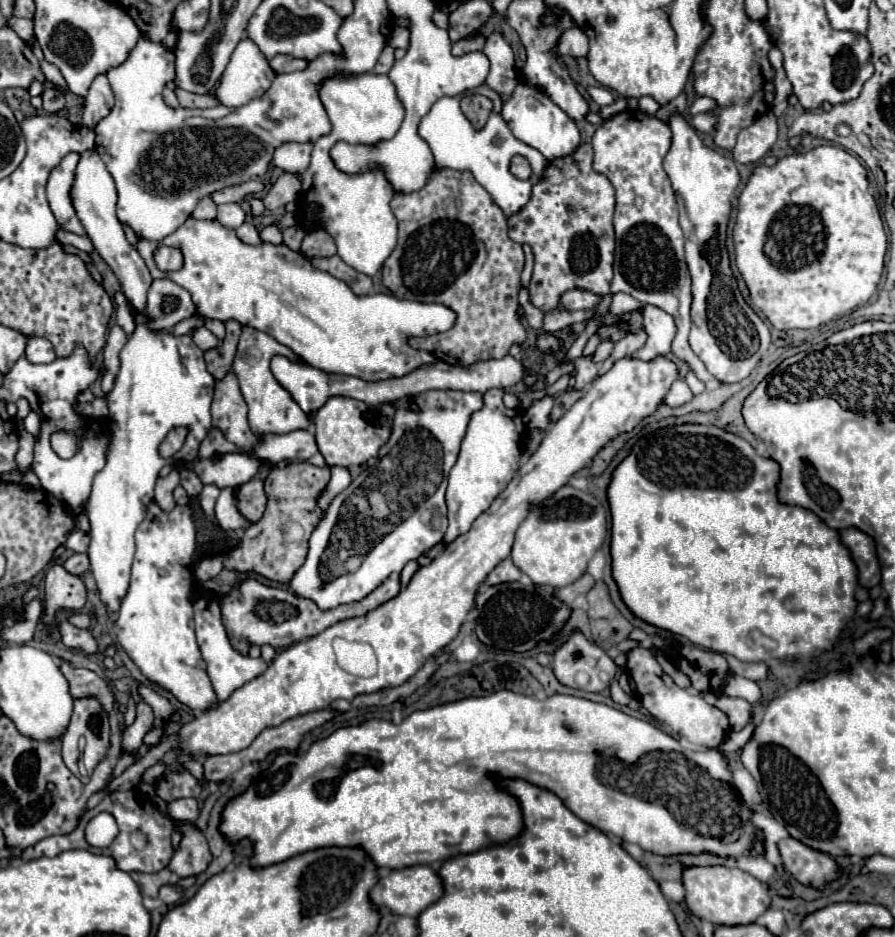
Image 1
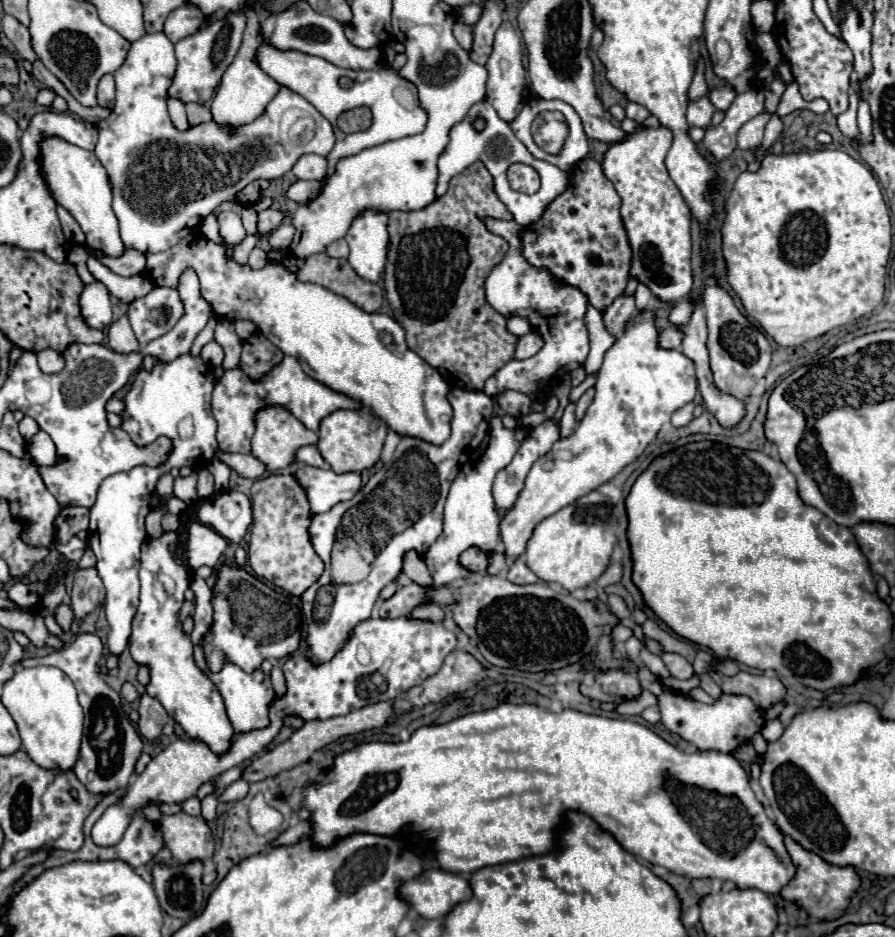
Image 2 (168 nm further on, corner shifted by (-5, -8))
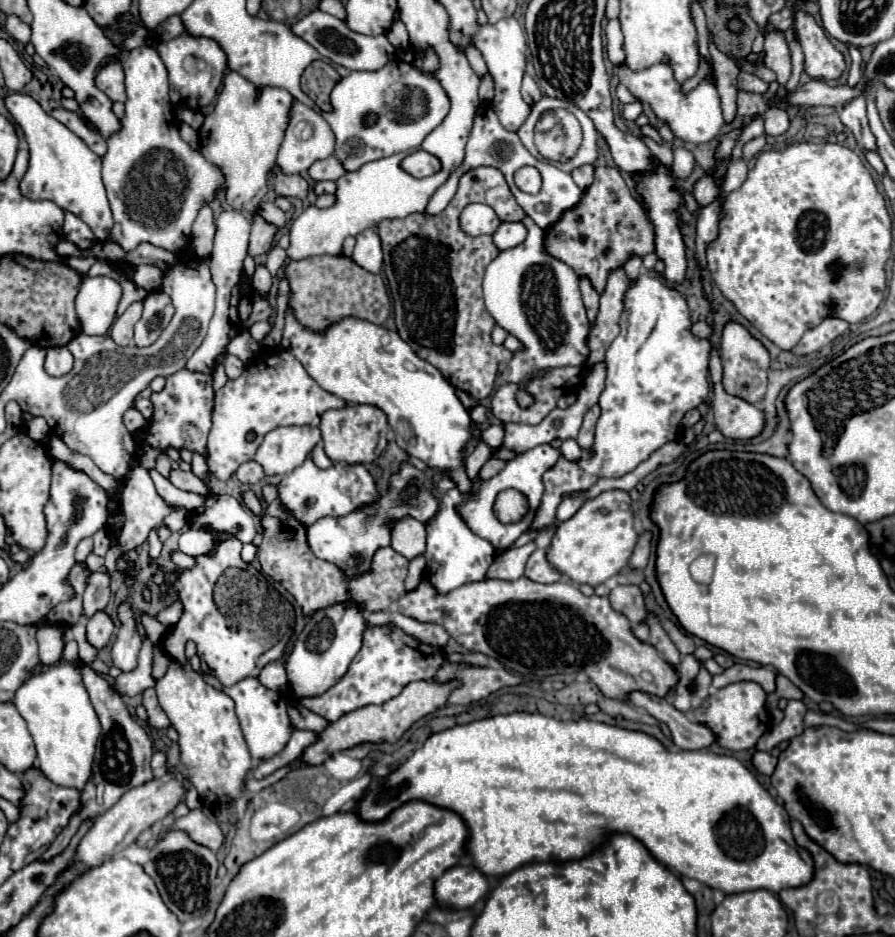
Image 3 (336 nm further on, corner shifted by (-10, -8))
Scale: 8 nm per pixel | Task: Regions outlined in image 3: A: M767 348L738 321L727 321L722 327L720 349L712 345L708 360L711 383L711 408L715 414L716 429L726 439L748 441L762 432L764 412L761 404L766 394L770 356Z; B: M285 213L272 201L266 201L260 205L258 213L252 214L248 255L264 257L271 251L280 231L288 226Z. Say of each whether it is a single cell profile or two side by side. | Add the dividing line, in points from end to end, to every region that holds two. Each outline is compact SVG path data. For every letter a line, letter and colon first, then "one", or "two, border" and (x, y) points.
A: two, border (719, 350), (721, 385), (723, 388), (733, 395), (758, 404)
B: two, border (258, 213), (270, 221), (279, 231)

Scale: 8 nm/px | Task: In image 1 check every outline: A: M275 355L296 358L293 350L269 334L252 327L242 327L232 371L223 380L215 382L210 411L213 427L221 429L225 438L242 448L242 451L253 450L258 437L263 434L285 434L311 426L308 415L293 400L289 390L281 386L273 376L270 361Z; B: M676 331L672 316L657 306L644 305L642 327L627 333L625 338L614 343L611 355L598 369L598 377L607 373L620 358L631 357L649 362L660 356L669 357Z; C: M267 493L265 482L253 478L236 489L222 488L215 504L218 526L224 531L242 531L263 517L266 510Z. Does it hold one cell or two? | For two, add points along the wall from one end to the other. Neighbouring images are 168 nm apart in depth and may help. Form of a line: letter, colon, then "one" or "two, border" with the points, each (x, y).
A: two, border (232, 370), (237, 379), (242, 398), (247, 406), (247, 420), (250, 430), (257, 437)
B: two, border (642, 326), (646, 334), (646, 340), (630, 356)
C: two, border (234, 489), (233, 494), (236, 508), (244, 517), (252, 522)

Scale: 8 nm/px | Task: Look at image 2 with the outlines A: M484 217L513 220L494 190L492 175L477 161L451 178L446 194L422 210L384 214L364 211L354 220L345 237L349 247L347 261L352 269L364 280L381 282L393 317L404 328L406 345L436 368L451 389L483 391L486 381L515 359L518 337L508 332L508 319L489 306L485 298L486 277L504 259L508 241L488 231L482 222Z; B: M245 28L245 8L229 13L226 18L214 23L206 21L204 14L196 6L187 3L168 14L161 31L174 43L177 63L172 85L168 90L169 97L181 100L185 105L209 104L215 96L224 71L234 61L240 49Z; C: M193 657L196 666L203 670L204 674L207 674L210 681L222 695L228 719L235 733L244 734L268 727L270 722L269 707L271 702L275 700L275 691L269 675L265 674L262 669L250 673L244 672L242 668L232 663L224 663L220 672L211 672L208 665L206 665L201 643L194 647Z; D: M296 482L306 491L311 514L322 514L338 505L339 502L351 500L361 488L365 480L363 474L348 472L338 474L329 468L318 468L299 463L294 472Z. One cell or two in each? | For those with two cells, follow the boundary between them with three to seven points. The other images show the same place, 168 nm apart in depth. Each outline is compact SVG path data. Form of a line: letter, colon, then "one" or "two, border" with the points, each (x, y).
A: two, border (387, 213), (388, 244), (381, 281)
B: two, border (207, 21), (195, 32), (181, 37), (174, 43)
C: one
D: one

